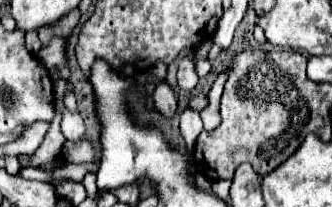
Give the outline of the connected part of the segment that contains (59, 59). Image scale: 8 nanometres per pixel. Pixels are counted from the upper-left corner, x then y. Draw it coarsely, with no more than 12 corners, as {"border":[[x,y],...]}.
{"border":[[53,39],[37,53],[45,67],[59,65],[61,77],[70,81],[65,63],[65,39]]}

